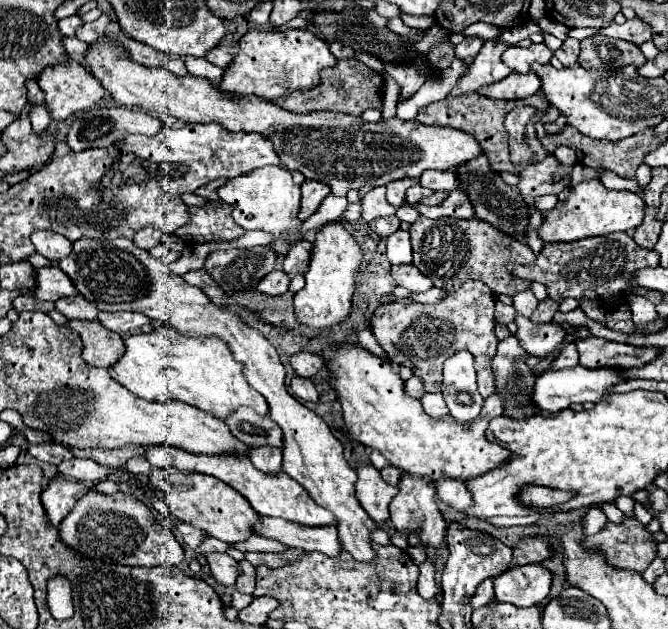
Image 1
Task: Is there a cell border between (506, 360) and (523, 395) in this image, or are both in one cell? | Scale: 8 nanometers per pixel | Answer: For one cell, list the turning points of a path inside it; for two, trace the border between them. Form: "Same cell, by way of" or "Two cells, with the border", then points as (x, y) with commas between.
Same cell, by way of (514, 377)

